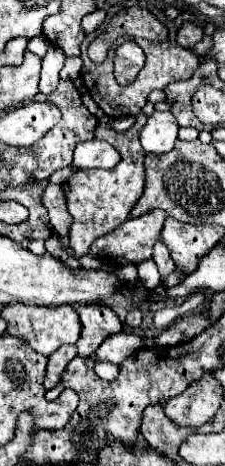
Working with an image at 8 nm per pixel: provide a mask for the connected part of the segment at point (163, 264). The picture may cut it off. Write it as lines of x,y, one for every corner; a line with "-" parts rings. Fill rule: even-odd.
157,242
157,244
153,246
153,260
155,260
155,264
157,264
157,268
159,268
159,272
161,272
163,278
169,276
169,274
175,270
175,262
173,262
173,258
169,256
169,250
165,248
163,242

